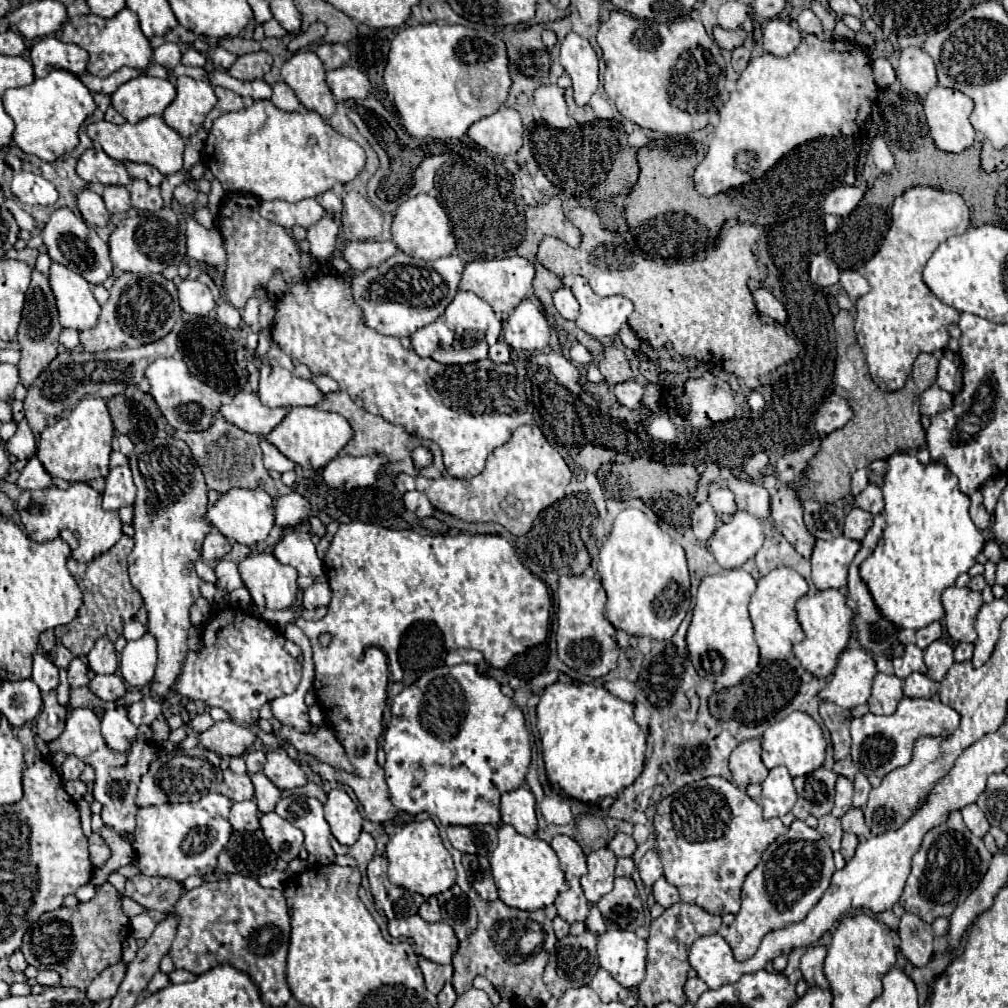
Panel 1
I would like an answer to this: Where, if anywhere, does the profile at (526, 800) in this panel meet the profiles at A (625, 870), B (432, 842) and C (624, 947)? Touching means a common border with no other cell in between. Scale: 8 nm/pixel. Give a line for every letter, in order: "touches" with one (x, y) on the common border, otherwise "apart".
A: apart
B: apart
C: apart

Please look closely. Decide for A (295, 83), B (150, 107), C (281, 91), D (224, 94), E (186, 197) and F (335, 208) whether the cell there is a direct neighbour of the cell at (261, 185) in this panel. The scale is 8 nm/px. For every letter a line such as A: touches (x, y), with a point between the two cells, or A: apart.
A: touches (318, 114)
B: apart
C: touches (283, 110)
D: touches (240, 110)
E: apart
F: touches (324, 191)

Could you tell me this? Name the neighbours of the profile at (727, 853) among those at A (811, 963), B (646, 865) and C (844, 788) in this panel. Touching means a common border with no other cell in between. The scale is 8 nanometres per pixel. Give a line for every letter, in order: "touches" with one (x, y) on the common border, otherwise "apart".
A: apart
B: touches (660, 861)
C: apart

